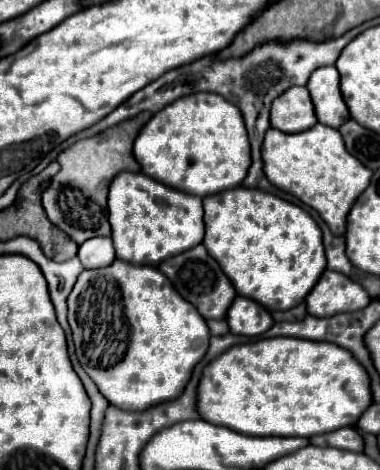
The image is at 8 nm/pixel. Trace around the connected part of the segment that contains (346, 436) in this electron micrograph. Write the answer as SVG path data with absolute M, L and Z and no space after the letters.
M344 427L340 431L332 431L330 435L316 435L310 439L310 443L318 447L336 447L356 453L364 451L364 437L354 427Z

